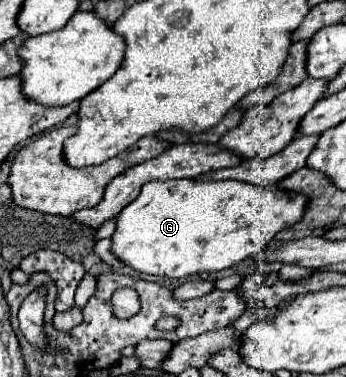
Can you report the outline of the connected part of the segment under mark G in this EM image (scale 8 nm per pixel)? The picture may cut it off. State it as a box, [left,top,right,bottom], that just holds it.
[112,181,306,277]

